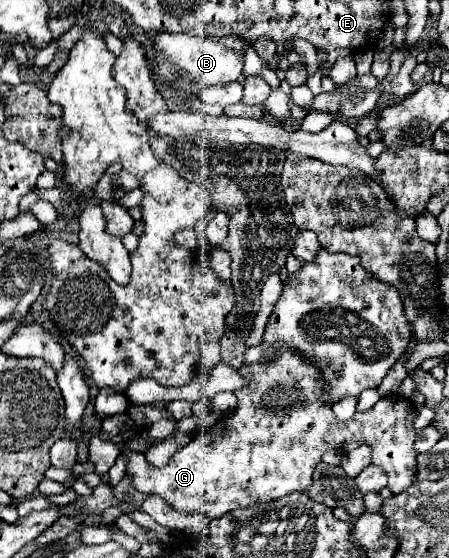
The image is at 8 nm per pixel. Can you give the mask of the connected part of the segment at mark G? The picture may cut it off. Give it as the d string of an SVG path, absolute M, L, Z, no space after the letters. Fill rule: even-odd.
M288 348L280 350L276 360L256 362L240 368L240 374L246 376L250 384L236 390L236 398L238 398L236 410L220 418L208 432L192 438L192 442L182 450L178 450L166 466L156 468L144 458L144 454L140 452L130 454L128 472L134 474L136 490L144 494L162 496L180 514L200 512L210 518L220 518L226 512L236 508L278 500L294 490L302 492L312 480L312 468L320 462L326 450L336 448L340 452L350 452L360 446L372 448L372 464L386 472L388 490L392 494L400 494L416 482L416 450L414 450L416 408L408 398L400 394L380 398L372 410L364 414L354 414L348 422L340 422L334 416L332 408L322 406L322 402L316 396L316 390L322 386L322 378L316 366L288 352Z

